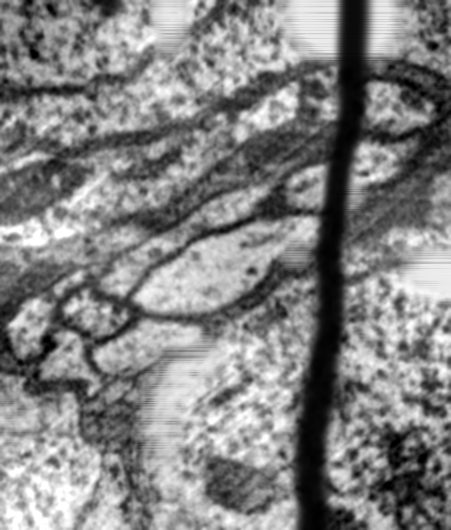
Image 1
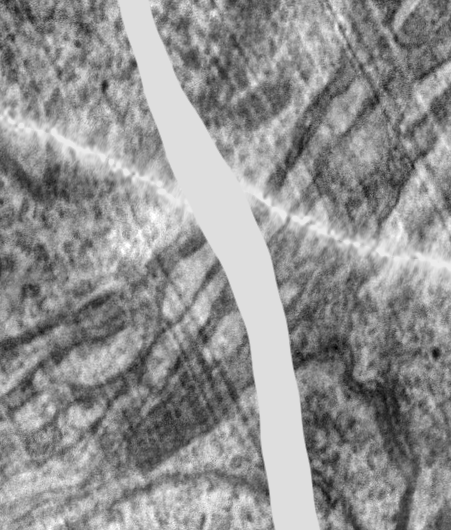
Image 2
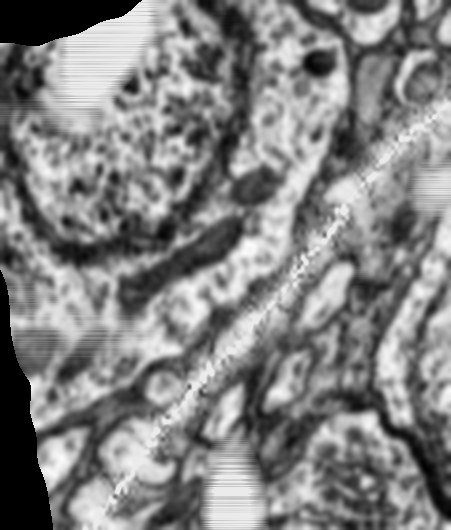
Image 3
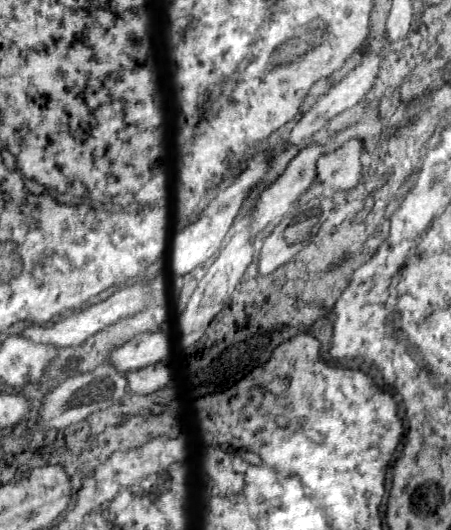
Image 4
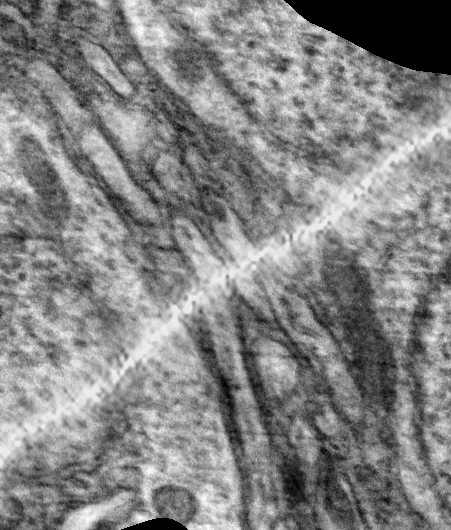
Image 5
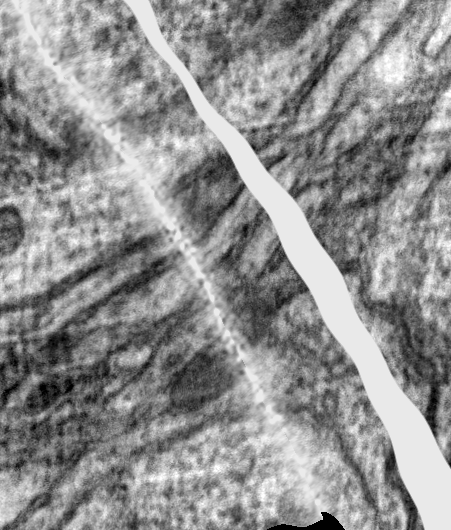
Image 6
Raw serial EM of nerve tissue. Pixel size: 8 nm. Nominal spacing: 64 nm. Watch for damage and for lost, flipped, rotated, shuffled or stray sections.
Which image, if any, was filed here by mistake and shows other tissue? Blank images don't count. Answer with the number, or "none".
1

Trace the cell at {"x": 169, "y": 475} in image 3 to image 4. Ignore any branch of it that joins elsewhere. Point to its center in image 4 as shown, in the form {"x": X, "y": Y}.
{"x": 148, "y": 381}

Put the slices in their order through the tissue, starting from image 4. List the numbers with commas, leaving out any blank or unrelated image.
4, 5, 6, 2, 3

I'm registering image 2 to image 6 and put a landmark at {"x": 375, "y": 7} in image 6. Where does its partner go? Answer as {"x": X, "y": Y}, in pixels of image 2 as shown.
{"x": 354, "y": 82}

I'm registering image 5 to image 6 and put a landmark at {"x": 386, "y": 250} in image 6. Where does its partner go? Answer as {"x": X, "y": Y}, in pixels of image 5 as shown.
{"x": 308, "y": 190}

